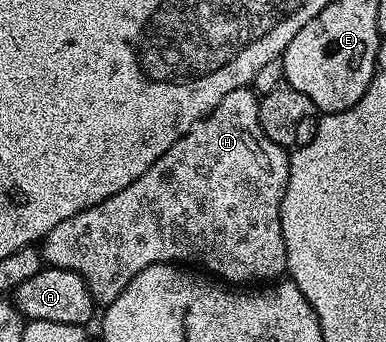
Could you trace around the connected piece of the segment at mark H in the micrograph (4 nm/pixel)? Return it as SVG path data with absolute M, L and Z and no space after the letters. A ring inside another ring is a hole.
M251 88L235 90L229 92L227 96L222 96L222 100L214 109L202 121L194 124L194 128L190 128L190 132L186 132L184 138L178 139L170 148L166 148L166 152L162 152L162 156L158 156L158 160L154 160L154 164L150 164L150 168L146 168L146 172L142 172L142 176L138 176L138 180L134 180L134 184L130 184L130 188L122 188L122 192L114 192L114 196L102 200L102 204L94 204L66 220L62 220L62 224L58 224L58 228L51 230L42 240L43 261L48 266L57 266L63 270L80 274L82 280L86 280L86 284L90 288L92 299L101 307L106 307L114 300L118 300L118 292L122 292L122 288L126 288L126 284L130 284L130 280L134 280L134 276L138 276L138 272L142 268L150 268L150 264L159 262L196 264L192 262L200 261L205 266L203 269L209 275L228 284L268 284L279 279L288 269L286 244L280 223L280 205L288 183L290 154L285 147L270 140L266 132L262 130L262 124L259 123L259 106L260 98Z

